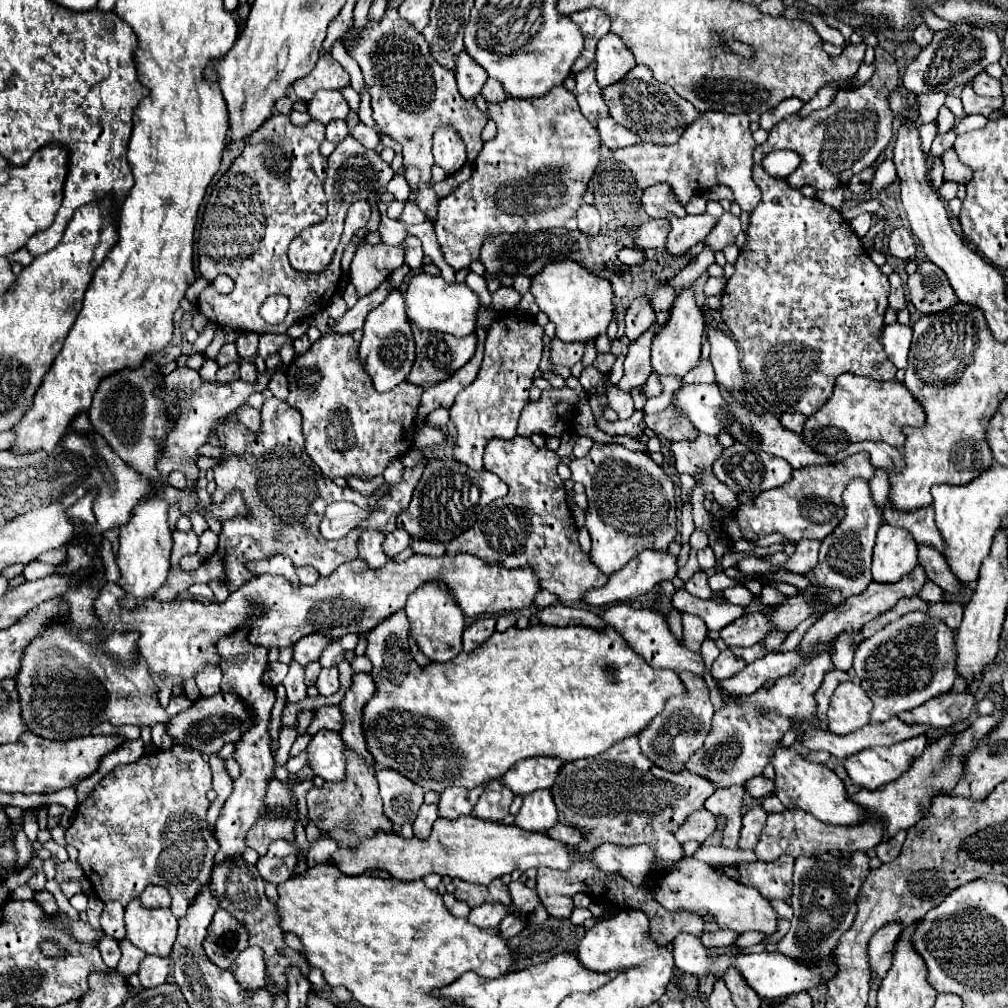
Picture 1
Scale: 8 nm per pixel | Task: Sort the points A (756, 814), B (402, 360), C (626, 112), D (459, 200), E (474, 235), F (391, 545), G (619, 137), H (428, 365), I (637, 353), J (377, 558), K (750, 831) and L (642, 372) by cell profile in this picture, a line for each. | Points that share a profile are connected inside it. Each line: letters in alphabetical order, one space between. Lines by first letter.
A K
B
C
D E
F
G
H
I L
J

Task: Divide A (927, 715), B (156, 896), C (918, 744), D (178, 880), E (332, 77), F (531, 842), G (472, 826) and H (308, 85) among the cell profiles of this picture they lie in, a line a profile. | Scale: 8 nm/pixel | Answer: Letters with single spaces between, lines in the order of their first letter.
A
B
C
D
E H
F G

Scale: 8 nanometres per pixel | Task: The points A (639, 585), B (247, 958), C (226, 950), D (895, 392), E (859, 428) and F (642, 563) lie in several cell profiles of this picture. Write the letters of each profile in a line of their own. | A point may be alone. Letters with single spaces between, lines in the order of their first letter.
A F
B
C
D E

